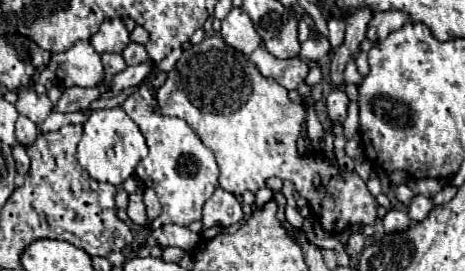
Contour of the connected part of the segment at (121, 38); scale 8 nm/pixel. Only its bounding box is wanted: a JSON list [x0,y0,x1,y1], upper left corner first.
[91,17,129,53]

